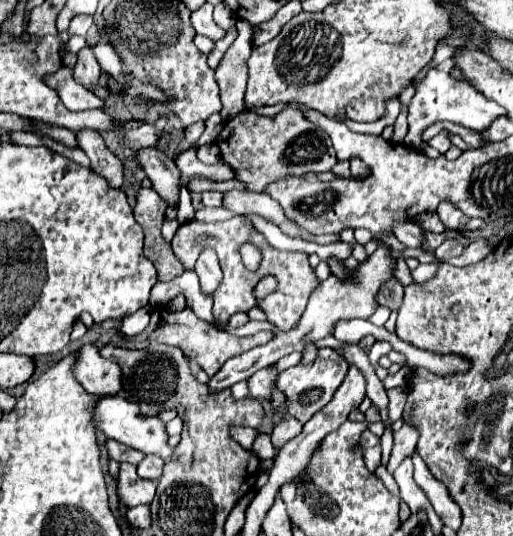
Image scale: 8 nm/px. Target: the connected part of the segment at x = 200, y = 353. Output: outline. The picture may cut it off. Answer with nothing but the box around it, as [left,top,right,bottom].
[122,307,274,377]

